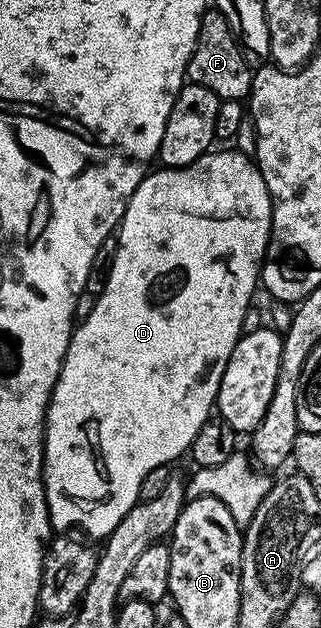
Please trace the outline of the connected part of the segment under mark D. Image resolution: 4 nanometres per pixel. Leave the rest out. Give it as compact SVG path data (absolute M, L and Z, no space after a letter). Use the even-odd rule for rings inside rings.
M212 149L197 161L193 161L193 165L185 165L184 167L163 167L158 170L159 171L152 170L143 178L141 185L137 185L133 197L127 202L127 208L123 214L123 221L117 228L119 248L115 254L115 260L111 266L109 281L105 285L105 289L97 296L85 290L77 297L77 306L74 309L74 315L78 323L74 330L72 330L69 349L63 358L63 368L59 374L59 379L55 382L55 388L51 390L51 400L47 406L47 422L43 428L43 484L45 485L47 512L51 518L52 528L54 528L56 532L63 533L68 530L66 527L80 527L80 529L84 531L84 533L82 532L84 536L92 535L92 537L87 537L90 537L92 540L96 539L95 541L102 541L106 539L107 536L111 535L113 529L117 529L121 517L125 517L125 513L129 513L129 509L133 509L136 503L140 502L139 490L141 489L141 481L145 481L145 473L150 473L151 470L157 469L158 467L166 467L174 464L174 459L179 459L182 455L184 458L184 456L190 452L193 437L197 437L197 429L201 429L201 425L205 425L205 421L212 418L215 398L219 395L221 377L225 373L225 365L229 361L229 357L233 353L233 349L237 345L240 335L242 335L241 321L244 320L247 307L252 306L253 299L251 299L251 294L254 293L255 287L257 291L257 284L261 279L263 257L267 253L267 244L271 241L271 198L269 197L269 189L261 177L258 163L255 162L250 154L242 155L239 151L218 151L218 149Z

